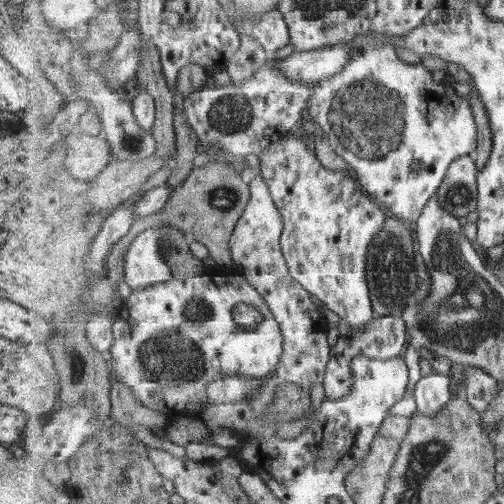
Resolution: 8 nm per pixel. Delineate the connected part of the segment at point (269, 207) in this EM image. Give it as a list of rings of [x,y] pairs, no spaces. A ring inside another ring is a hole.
[[[260,174],[249,182],[251,198],[245,206],[243,216],[231,232],[230,252],[234,262],[243,269],[243,275],[263,295],[277,323],[281,326],[285,347],[279,365],[273,373],[263,377],[262,386],[256,390],[249,412],[265,412],[265,406],[273,402],[273,393],[279,384],[299,382],[304,392],[311,390],[315,383],[324,383],[327,367],[332,357],[332,347],[327,344],[327,320],[317,312],[313,295],[291,276],[289,264],[281,249],[284,228],[280,212],[272,202],[268,186]]]

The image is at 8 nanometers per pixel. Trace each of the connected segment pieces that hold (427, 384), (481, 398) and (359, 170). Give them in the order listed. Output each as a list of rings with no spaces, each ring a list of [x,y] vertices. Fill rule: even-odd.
[[[433,372],[421,378],[413,393],[417,412],[425,416],[437,416],[453,398],[449,382],[451,382],[450,374],[444,376]]]
[[[466,365],[462,374],[465,398],[480,412],[489,409],[489,403],[499,395],[499,380],[480,367]]]
[[[358,33],[357,36],[355,36],[355,41],[357,41],[357,46],[355,46],[353,58],[347,62],[347,66],[345,66],[341,72],[335,74],[335,76],[323,79],[316,84],[308,113],[312,117],[313,122],[317,122],[321,130],[324,131],[324,135],[334,152],[341,156],[355,171],[358,177],[357,182],[361,187],[380,205],[384,205],[386,211],[391,215],[397,216],[399,219],[407,221],[408,223],[417,222],[421,214],[423,214],[425,206],[427,206],[429,200],[433,198],[433,194],[438,191],[438,188],[443,183],[449,166],[460,157],[468,155],[475,156],[478,150],[478,127],[476,124],[476,117],[473,116],[471,104],[469,104],[467,100],[461,100],[461,98],[457,96],[454,86],[447,86],[445,81],[440,81],[439,83],[434,81],[433,74],[427,71],[425,66],[421,63],[406,64],[401,61],[397,58],[395,46],[391,46],[389,42],[381,42],[381,40],[369,38],[367,33]],[[415,161],[420,161],[422,168],[416,172],[411,172],[411,164]]]

